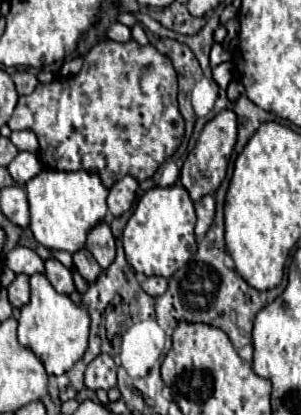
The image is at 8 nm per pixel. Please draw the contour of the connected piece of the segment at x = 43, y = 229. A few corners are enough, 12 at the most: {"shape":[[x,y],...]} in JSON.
{"shape":[[44,170],[26,184],[48,250],[86,246],[104,222],[96,172]]}

